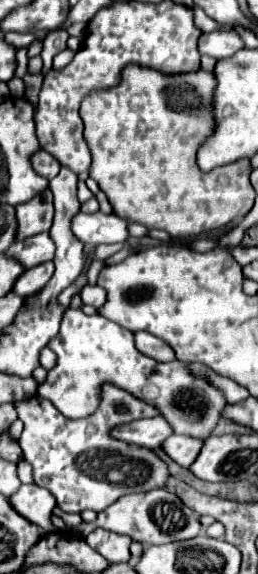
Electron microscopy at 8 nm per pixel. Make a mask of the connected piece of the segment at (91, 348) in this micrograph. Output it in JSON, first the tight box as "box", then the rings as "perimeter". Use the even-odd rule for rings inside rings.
{"box":[37,309,227,441],"perimeter":[[[67,309],[61,331],[49,347],[57,353],[57,367],[49,371],[47,381],[39,385],[37,393],[49,399],[69,419],[93,415],[101,403],[101,387],[105,383],[131,391],[137,399],[157,407],[177,435],[205,441],[223,419],[221,411],[227,405],[223,391],[197,377],[183,361],[159,363],[141,355],[133,343],[131,331],[125,331],[97,313],[85,315],[81,309]]]}

